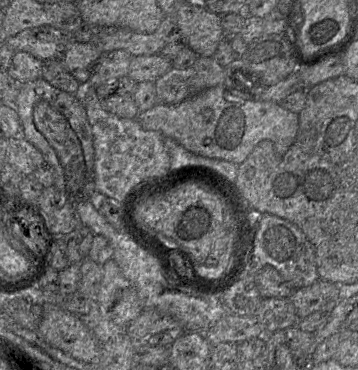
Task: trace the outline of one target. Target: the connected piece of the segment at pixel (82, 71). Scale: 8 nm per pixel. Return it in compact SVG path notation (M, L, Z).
M70 40L62 58L62 63L83 87L88 85L93 64L102 53L91 43Z

